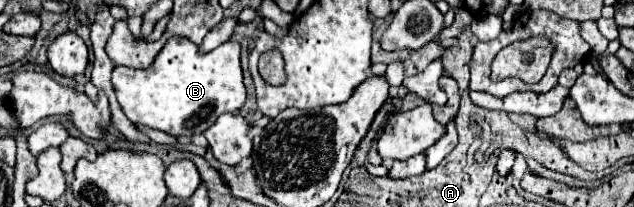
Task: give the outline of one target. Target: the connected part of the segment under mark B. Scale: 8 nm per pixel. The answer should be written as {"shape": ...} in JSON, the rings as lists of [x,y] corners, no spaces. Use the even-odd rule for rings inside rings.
{"shape":[[[169,38],[165,48],[157,54],[155,62],[145,68],[115,66],[113,88],[117,100],[135,124],[163,130],[173,136],[201,134],[215,124],[225,112],[237,112],[245,104],[245,86],[241,72],[241,44],[227,40],[219,48],[201,54],[199,46],[189,38]]]}

